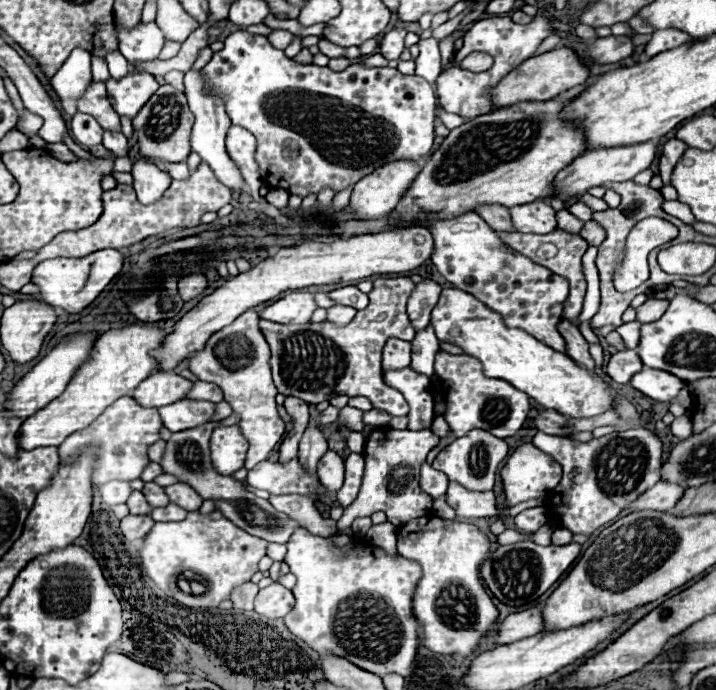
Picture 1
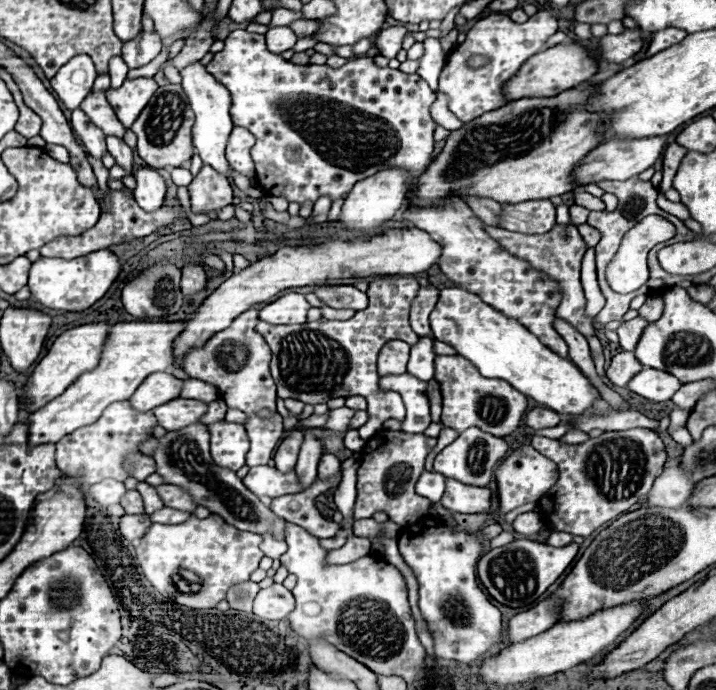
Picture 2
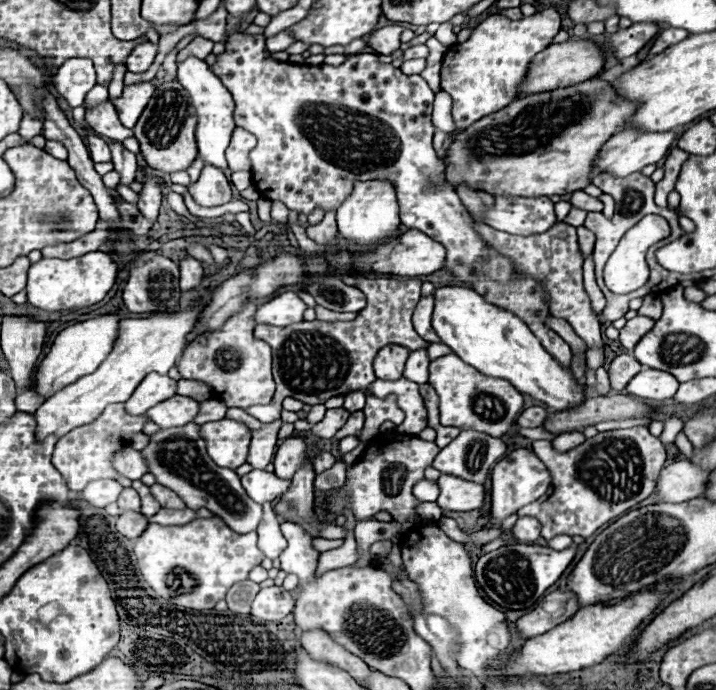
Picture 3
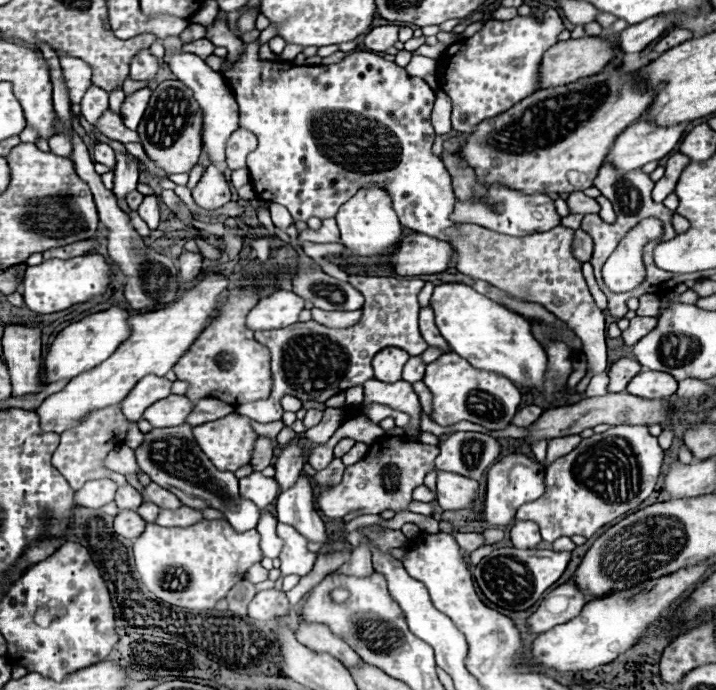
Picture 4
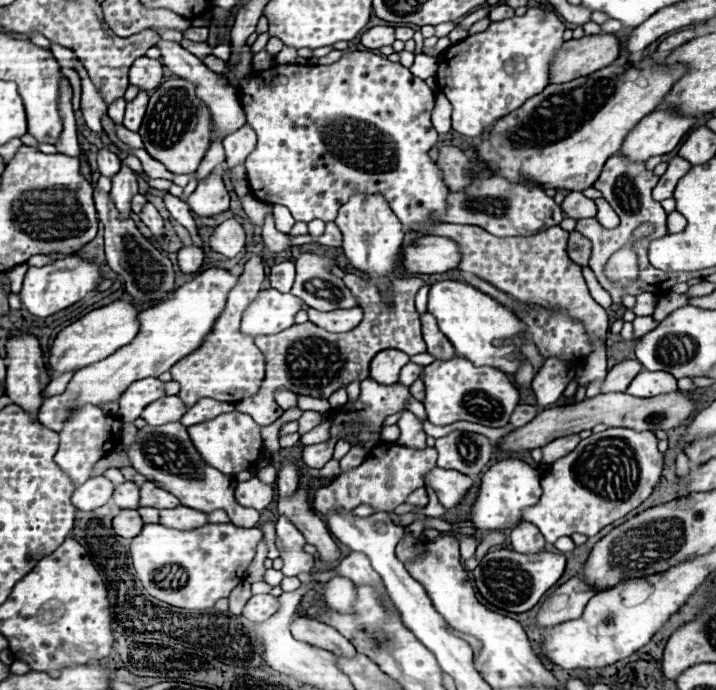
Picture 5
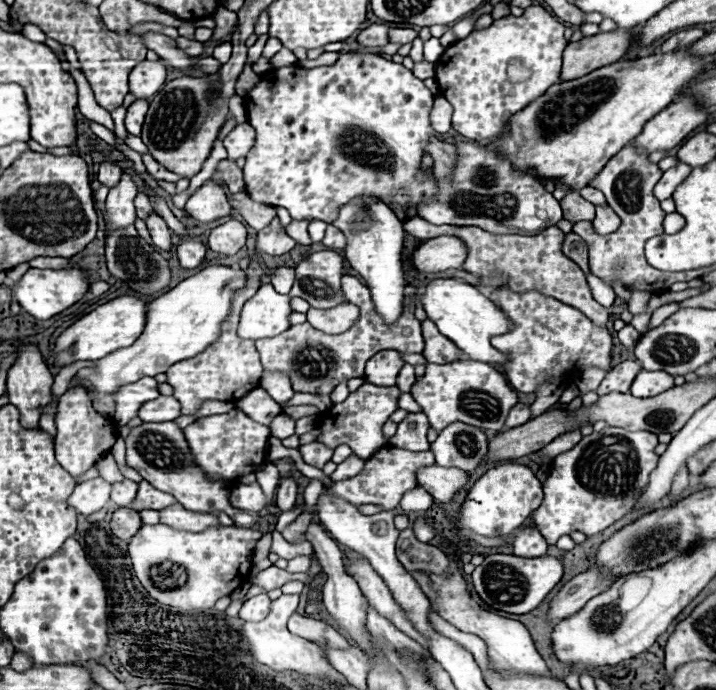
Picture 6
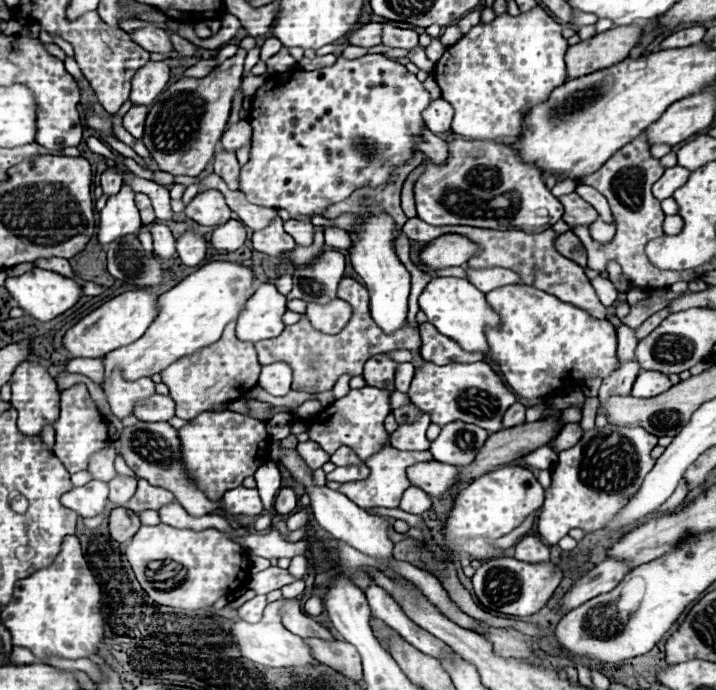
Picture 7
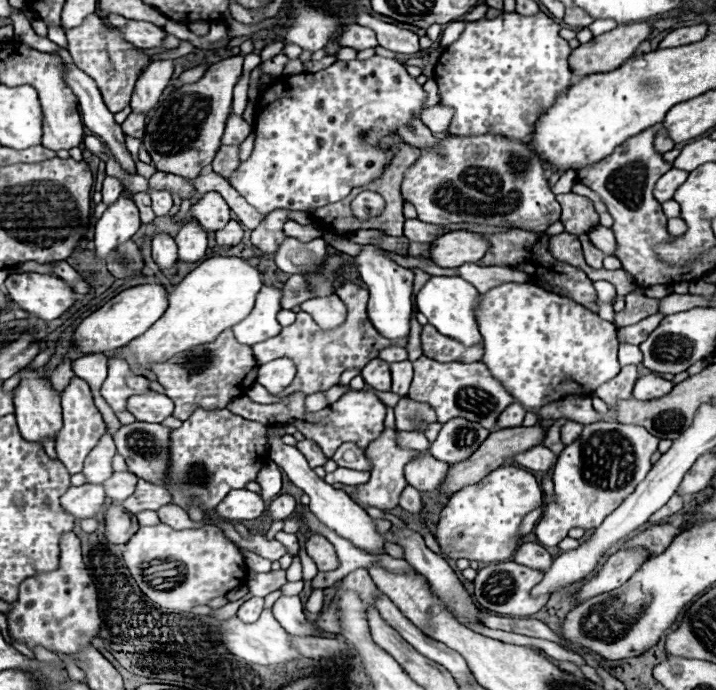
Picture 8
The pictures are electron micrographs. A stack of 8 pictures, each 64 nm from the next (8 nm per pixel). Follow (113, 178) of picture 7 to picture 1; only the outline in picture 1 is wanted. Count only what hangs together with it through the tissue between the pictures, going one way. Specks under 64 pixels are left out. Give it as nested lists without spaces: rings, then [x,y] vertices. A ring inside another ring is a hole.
[[[76,112],[72,116],[72,122],[70,122],[70,130],[72,130],[72,138],[86,146],[86,148],[92,148],[92,146],[98,146],[102,144],[102,128],[100,124],[90,116],[90,114],[80,114]]]

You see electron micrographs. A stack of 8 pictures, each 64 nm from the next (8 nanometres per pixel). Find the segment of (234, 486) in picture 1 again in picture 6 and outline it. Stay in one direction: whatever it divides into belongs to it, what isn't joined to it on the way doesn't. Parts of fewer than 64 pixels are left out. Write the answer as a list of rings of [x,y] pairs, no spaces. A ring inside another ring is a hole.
[[[140,424],[132,428],[126,436],[126,464],[140,472],[140,476],[154,488],[170,492],[190,512],[226,512],[236,526],[242,528],[252,528],[260,518],[256,512],[236,510],[230,506],[228,494],[232,486],[204,476],[204,472],[194,464],[186,438],[176,424]]]

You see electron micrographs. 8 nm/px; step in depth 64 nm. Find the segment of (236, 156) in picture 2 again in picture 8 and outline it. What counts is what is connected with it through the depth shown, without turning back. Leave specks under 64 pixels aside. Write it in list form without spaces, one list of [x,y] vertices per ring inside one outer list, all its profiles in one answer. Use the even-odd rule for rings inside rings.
[[[230,114],[228,122],[226,122],[224,136],[222,136],[222,144],[240,144],[248,138],[250,132],[252,132],[252,126],[242,116]]]

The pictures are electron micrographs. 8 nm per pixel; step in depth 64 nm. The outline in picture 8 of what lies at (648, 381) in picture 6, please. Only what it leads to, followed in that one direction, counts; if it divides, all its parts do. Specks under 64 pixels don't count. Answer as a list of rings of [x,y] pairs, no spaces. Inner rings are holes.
[[[654,374],[640,376],[634,386],[634,398],[636,400],[656,400],[660,396],[666,396],[672,388],[674,384],[660,376],[654,376]]]

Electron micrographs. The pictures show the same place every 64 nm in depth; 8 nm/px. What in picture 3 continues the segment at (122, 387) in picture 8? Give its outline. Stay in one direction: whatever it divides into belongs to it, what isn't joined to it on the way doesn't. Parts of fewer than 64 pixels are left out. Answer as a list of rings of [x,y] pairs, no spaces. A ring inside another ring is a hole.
[[[150,374],[142,380],[142,384],[138,384],[130,400],[124,402],[124,408],[130,416],[142,416],[148,408],[152,408],[162,400],[172,398],[174,394],[176,394],[176,380],[168,376]]]

